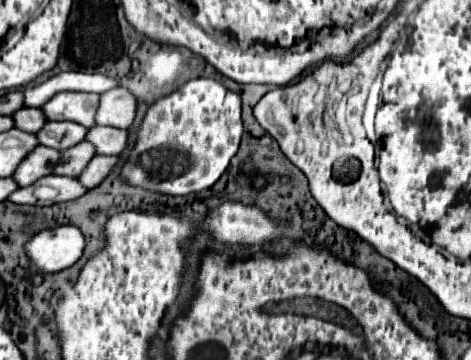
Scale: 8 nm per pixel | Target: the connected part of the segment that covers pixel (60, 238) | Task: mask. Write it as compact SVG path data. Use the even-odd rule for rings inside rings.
M63 225L33 235L25 245L25 257L41 273L57 273L79 261L85 237L77 227Z

